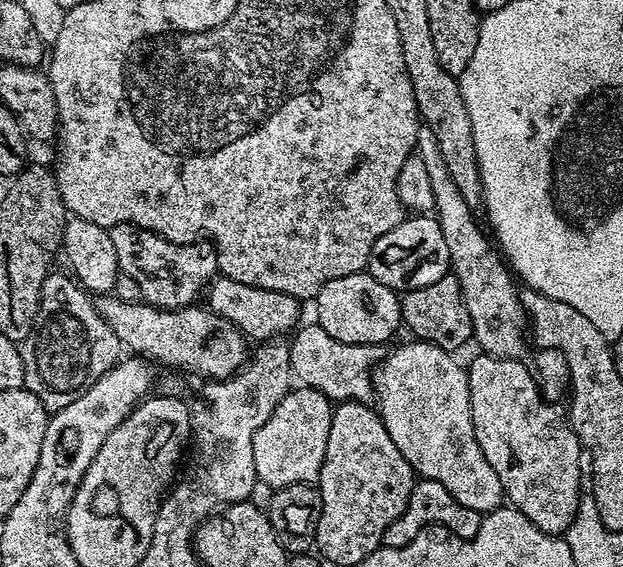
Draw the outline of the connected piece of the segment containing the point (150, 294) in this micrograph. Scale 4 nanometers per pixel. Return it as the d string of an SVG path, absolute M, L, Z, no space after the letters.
M123 222L111 227L114 240L114 252L118 252L118 264L121 271L131 277L141 289L141 299L149 306L158 306L161 310L178 310L181 306L191 306L201 297L202 291L213 278L217 277L216 248L211 244L181 244L168 242L162 236L158 236L149 230L143 230L137 226L131 226L129 222Z

